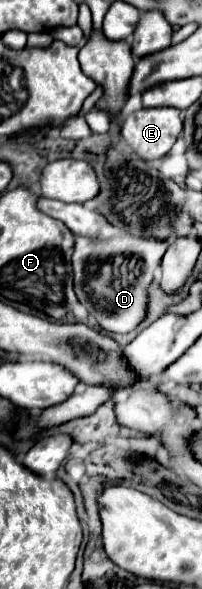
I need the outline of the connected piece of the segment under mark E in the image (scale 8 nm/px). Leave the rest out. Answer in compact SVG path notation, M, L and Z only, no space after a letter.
M173 107L135 111L125 117L121 137L141 159L159 159L169 153L183 129L179 113Z

